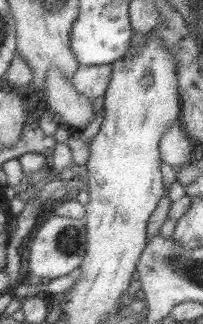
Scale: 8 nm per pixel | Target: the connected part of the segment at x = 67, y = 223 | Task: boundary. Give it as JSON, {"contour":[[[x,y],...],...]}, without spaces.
{"contour":[[[54,216],[47,218],[37,230],[32,243],[29,245],[29,271],[32,275],[39,276],[43,280],[54,280],[69,275],[72,271],[82,265],[82,260],[86,258],[86,221],[85,218],[73,219],[67,216]]]}

